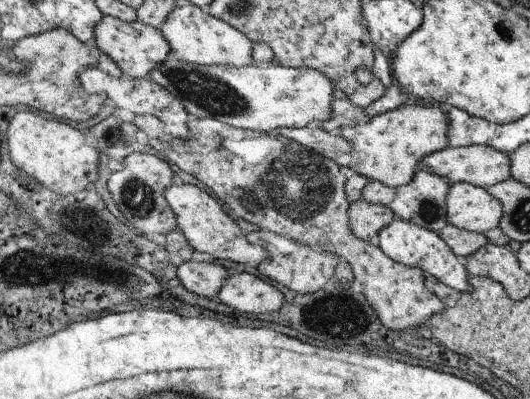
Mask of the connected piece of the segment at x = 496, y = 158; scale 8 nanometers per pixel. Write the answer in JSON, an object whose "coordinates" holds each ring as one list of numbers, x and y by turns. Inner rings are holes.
{"coordinates":[[490,145,448,146,424,157,421,167,447,179,450,183,470,183,485,189,512,177,509,154]]}

